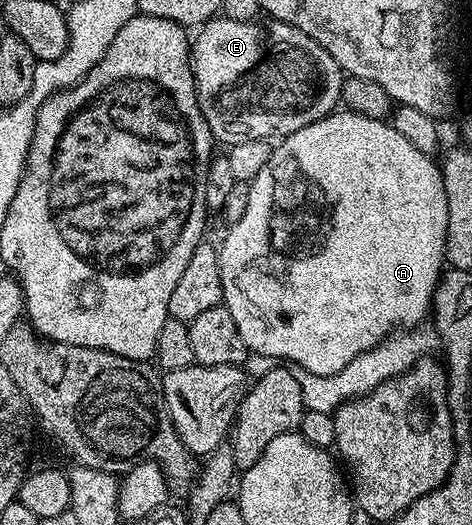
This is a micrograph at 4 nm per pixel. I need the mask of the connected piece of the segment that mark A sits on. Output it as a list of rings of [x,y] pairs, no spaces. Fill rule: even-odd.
[[[336,110],[332,112],[330,116],[321,118],[309,126],[297,130],[291,136],[282,137],[282,139],[272,147],[271,157],[267,159],[265,166],[261,166],[261,170],[249,181],[245,214],[241,214],[241,218],[234,220],[230,225],[231,229],[227,232],[227,237],[223,240],[223,245],[220,243],[217,248],[219,253],[219,269],[221,270],[223,304],[229,310],[229,314],[233,314],[233,322],[237,322],[237,330],[241,330],[241,338],[245,342],[247,349],[256,356],[271,356],[276,362],[286,362],[291,366],[300,364],[298,367],[309,374],[332,376],[343,370],[349,362],[353,362],[353,358],[357,358],[363,352],[368,352],[370,348],[376,348],[381,341],[387,339],[396,329],[407,330],[412,326],[422,325],[419,323],[421,323],[423,319],[425,321],[428,319],[431,311],[431,299],[435,293],[435,285],[439,283],[439,277],[445,268],[445,238],[447,237],[447,195],[445,194],[445,182],[443,181],[440,165],[436,163],[436,161],[434,164],[431,159],[432,157],[428,155],[428,153],[417,150],[417,146],[413,146],[413,142],[409,142],[403,135],[397,134],[395,127],[387,120],[365,118],[361,114],[353,114],[346,110]],[[359,260],[363,260],[365,267],[371,268],[371,304],[359,304]]]

